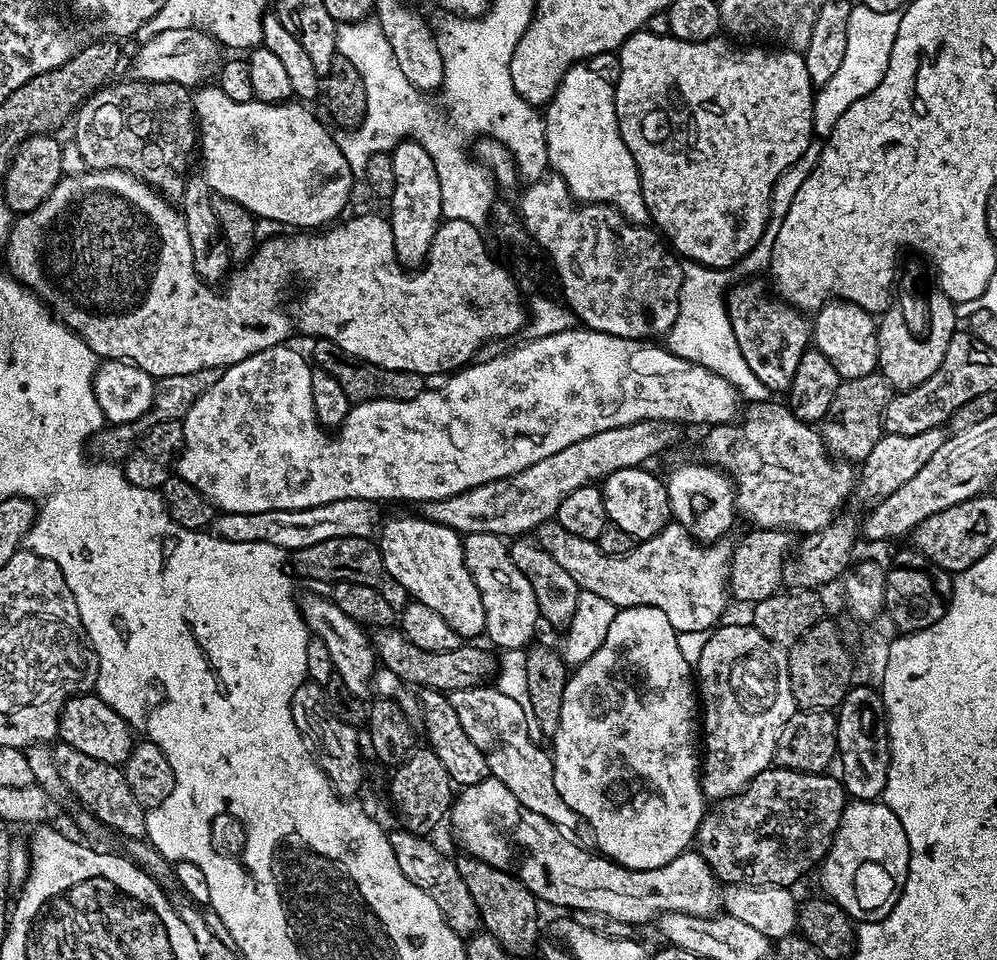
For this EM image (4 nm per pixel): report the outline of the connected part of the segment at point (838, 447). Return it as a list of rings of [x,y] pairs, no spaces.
[[[879,374],[841,380],[834,394],[834,402],[830,402],[830,410],[818,428],[829,453],[849,462],[865,460],[881,438],[884,408],[888,405],[889,399],[890,385]]]

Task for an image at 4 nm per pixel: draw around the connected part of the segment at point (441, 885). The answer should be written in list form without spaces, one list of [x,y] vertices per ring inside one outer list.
[[[389,831],[388,841],[394,850],[394,858],[398,858],[398,866],[402,866],[402,874],[406,874],[406,878],[410,878],[410,882],[414,882],[419,888],[426,890],[430,894],[430,898],[434,898],[434,902],[438,902],[438,910],[442,910],[444,921],[452,929],[461,934],[476,934],[481,931],[480,911],[470,890],[466,890],[466,882],[462,882],[462,874],[458,874],[458,866],[451,855],[443,856],[431,844],[431,839],[416,836],[413,832]]]

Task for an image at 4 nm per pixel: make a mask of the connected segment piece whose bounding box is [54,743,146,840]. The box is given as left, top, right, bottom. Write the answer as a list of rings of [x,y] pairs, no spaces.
[[[61,743],[55,749],[54,755],[57,764],[60,765],[60,777],[68,785],[69,793],[73,797],[80,796],[80,800],[85,804],[87,811],[91,813],[97,821],[100,820],[108,828],[113,828],[116,832],[121,832],[128,840],[142,840],[146,837],[145,809],[130,794],[130,786],[124,777],[123,767],[98,762],[94,758],[86,758],[82,750],[74,750],[69,744]]]

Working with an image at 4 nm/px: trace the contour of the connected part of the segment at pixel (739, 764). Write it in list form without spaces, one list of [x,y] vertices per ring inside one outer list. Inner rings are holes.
[[[747,623],[726,624],[705,639],[694,660],[698,700],[702,705],[700,788],[708,802],[729,800],[744,791],[758,773],[768,769],[782,726],[798,710],[790,690],[787,651]]]

